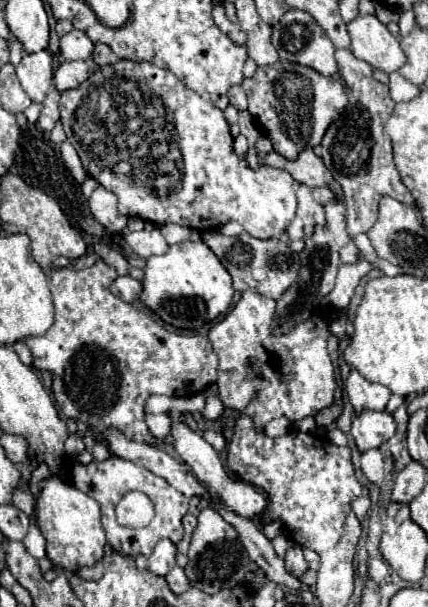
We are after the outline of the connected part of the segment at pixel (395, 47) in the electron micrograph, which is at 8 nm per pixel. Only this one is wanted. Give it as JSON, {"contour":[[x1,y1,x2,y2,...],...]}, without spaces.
{"contour":[[357,16,347,24,347,30,351,36,351,52,355,58,365,60,373,70,391,74,407,62,399,38,393,36,377,16]]}

